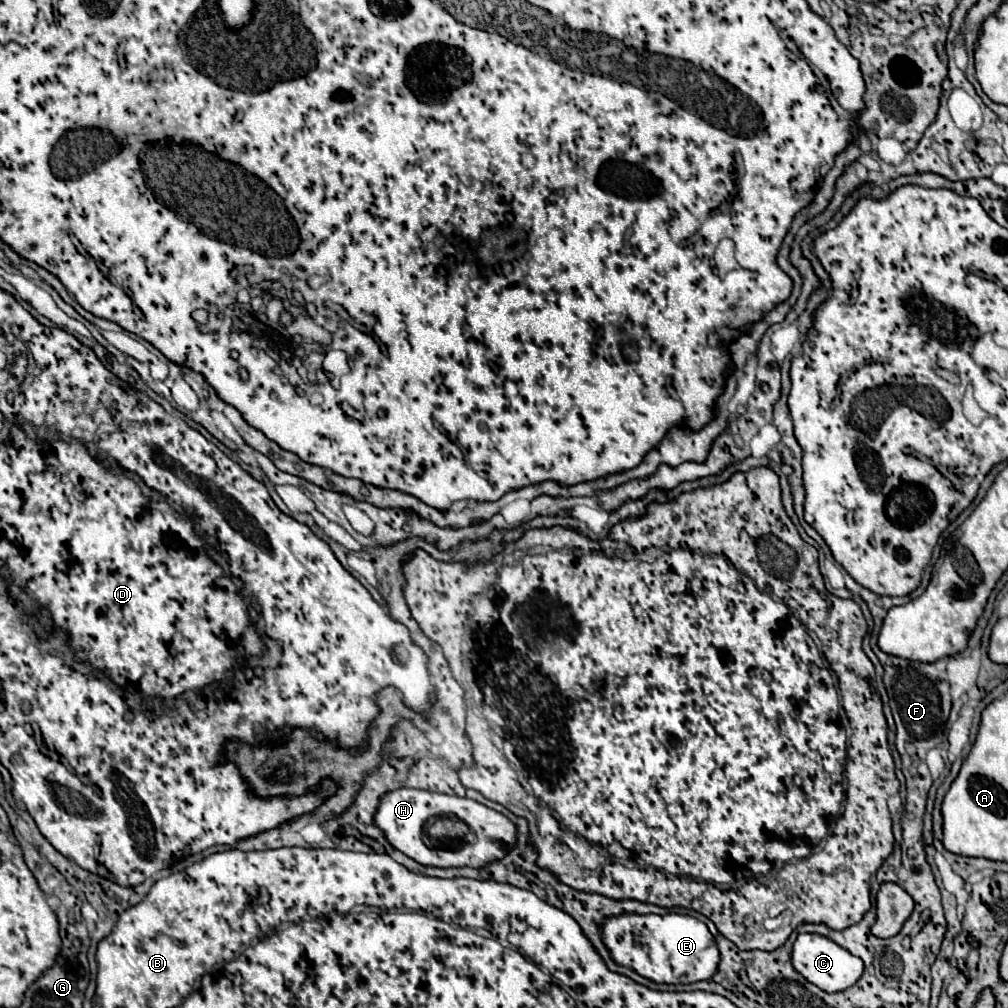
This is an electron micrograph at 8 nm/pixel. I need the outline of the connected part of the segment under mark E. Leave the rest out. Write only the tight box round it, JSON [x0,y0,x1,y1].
[602,914,718,984]

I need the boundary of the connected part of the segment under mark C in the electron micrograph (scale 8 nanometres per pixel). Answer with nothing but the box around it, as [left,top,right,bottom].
[792,934,864,992]

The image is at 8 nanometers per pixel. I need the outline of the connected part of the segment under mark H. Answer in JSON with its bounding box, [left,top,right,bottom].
[374,788,516,868]

